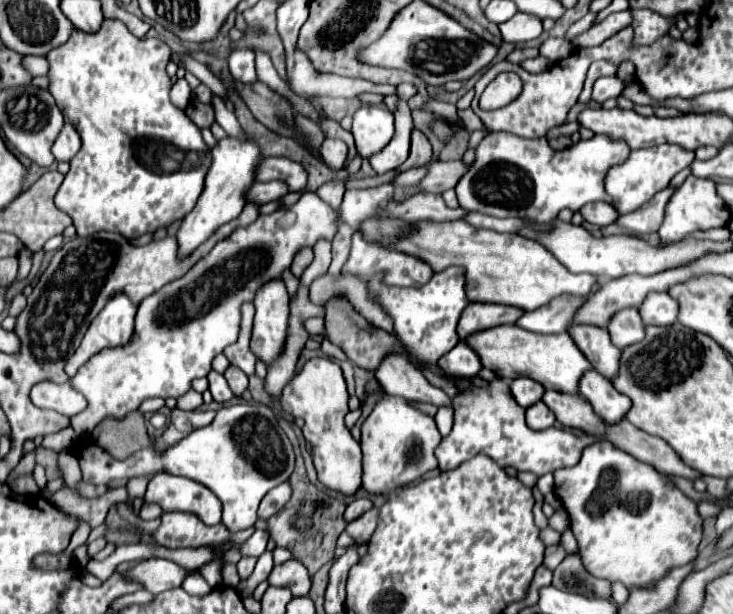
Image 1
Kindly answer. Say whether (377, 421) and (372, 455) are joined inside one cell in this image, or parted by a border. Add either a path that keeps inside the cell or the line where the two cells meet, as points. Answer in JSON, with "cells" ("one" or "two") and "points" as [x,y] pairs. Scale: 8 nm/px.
{"cells":"one","points":[[376,438]]}

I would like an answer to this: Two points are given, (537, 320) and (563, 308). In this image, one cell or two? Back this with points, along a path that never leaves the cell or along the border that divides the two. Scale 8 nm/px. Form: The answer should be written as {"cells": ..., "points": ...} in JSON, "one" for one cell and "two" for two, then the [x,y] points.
{"cells":"one","points":[[552,313]]}

